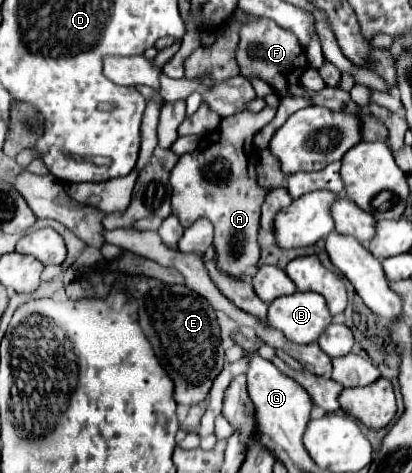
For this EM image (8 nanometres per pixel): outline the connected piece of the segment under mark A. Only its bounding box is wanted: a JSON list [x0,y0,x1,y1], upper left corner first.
[172,105,276,279]

